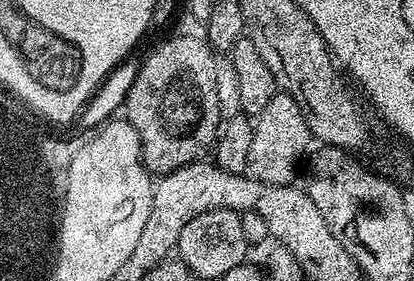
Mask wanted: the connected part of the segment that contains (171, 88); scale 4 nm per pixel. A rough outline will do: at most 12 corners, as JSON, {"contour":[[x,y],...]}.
{"contour":[[159,41],[133,75],[124,118],[142,164],[171,176],[215,141],[223,103],[194,100],[186,52]]}

